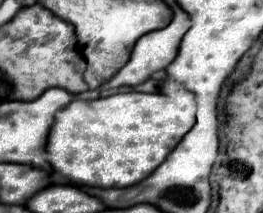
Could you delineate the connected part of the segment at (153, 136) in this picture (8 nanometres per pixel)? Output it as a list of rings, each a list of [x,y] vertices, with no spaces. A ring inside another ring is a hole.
[[[176,91],[172,95],[162,93],[118,93],[92,101],[74,99],[70,105],[58,111],[46,145],[46,159],[52,171],[60,177],[76,183],[78,187],[130,187],[148,177],[166,155],[180,143],[180,139],[196,123],[196,101],[188,91]]]

